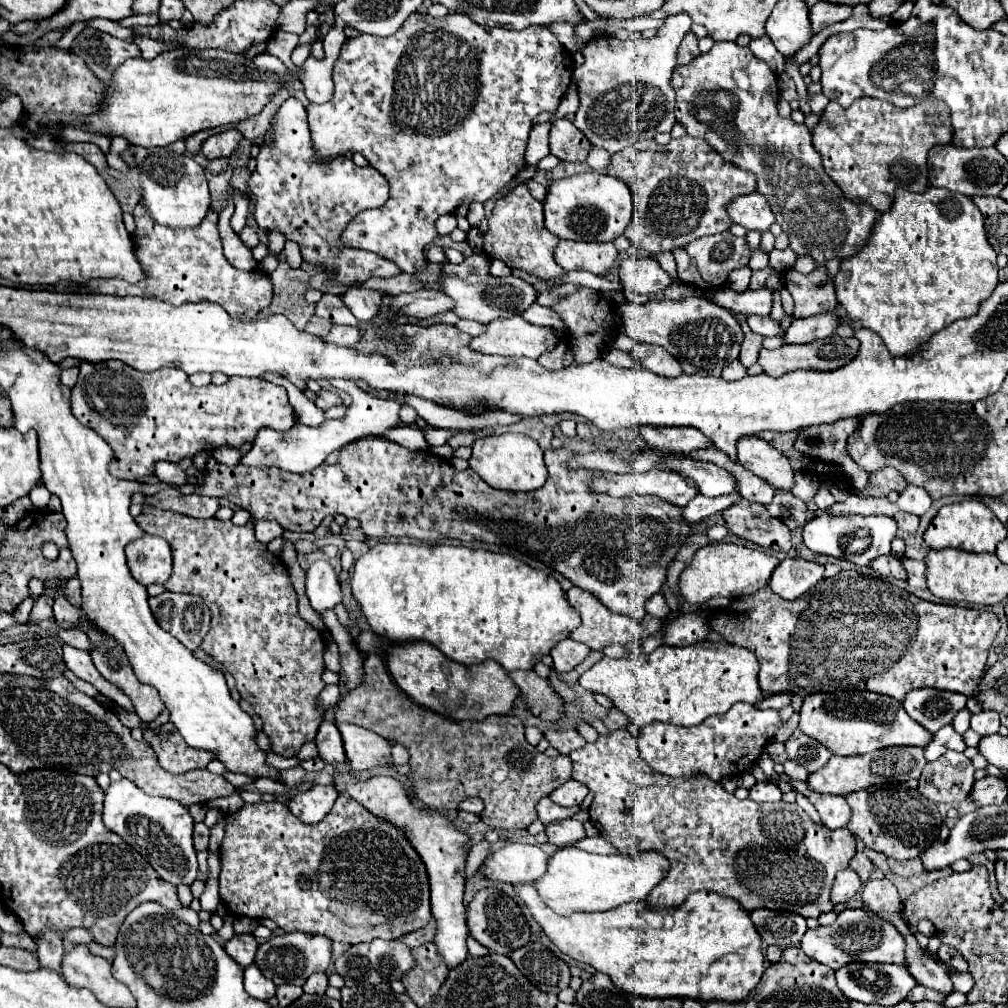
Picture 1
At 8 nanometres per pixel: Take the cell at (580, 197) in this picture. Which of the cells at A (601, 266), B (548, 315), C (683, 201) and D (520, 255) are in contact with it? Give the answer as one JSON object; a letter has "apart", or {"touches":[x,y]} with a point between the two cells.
{"A":{"touches":[586,241]},"B":"apart","C":{"touches":[632,196]},"D":{"touches":[545,224]}}

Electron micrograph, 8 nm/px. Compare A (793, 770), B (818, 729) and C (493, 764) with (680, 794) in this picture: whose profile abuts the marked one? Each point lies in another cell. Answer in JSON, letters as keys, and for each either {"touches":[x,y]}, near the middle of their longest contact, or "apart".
{"A":"apart","B":"apart","C":{"touches":[572,766]}}

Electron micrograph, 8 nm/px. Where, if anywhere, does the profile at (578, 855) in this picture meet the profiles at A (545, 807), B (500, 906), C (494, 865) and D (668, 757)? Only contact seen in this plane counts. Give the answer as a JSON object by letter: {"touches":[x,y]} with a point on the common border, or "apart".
{"A":"apart","B":"apart","C":{"touches":[544,871]},"D":"apart"}

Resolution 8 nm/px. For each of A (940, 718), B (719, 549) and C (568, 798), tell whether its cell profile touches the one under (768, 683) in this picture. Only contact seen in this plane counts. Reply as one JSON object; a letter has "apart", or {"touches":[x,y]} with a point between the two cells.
{"A":{"touches":[935,688]},"B":{"touches":[749,594]},"C":"apart"}

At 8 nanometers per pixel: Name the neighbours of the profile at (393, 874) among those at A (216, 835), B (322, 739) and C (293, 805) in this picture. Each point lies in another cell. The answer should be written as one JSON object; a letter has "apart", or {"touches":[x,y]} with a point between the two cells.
{"A":{"touches":[223,835]},"B":"apart","C":{"touches":[307,822]}}

